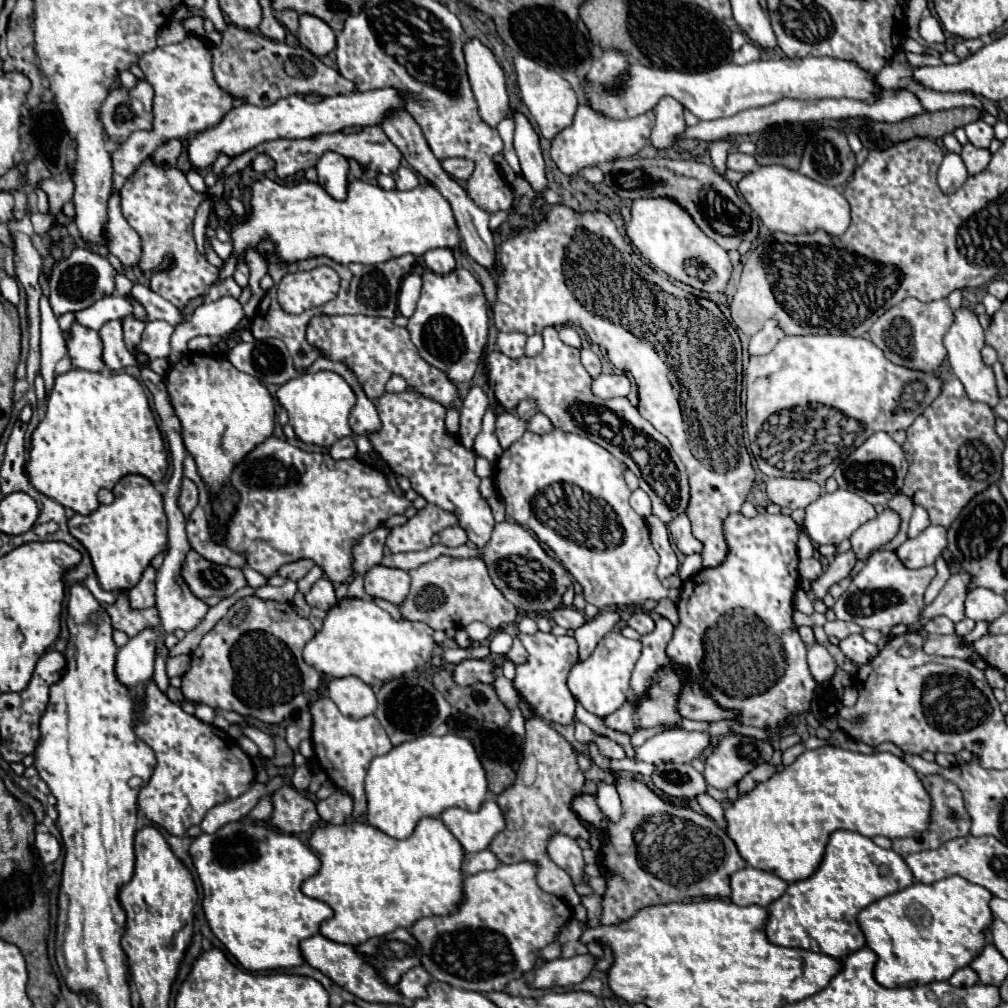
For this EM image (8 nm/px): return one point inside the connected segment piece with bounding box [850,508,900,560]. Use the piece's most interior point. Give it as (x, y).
(874, 534)

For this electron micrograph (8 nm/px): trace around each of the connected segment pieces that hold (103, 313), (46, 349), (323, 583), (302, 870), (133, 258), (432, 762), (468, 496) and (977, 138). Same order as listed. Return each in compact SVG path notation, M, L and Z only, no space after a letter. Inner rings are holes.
M106 296L102 300L98 300L96 304L92 304L90 308L80 310L76 314L76 322L86 328L98 330L98 328L102 328L102 324L106 324L110 320L124 320L130 314L132 314L132 304L126 298Z
M40 298L40 374L46 382L46 398L54 384L54 368L58 360L62 360L66 352L66 338L58 326L58 318L54 316L48 298Z
M322 578L318 580L312 590L308 592L306 596L308 604L310 606L316 606L316 608L322 608L322 610L330 610L338 600L334 596L334 588L332 588L332 582L328 578Z
M250 818L238 820L238 824L226 824L216 834L202 834L194 838L190 846L190 856L198 870L202 888L204 888L204 914L206 920L216 934L216 938L226 946L226 950L250 972L278 970L278 968L294 968L304 964L304 956L300 952L300 942L318 934L320 924L334 916L332 908L320 900L312 900L302 892L302 882L314 876L320 870L318 856L294 834L278 832L264 822L252 822ZM238 842L246 842L250 854L242 860L230 856L226 860L226 850L236 848Z
M112 192L110 202L108 202L108 226L106 226L106 234L110 238L108 242L108 250L120 258L120 262L124 266L136 266L142 258L142 240L136 234L134 228L130 228L130 224L126 222L126 218L120 212L120 192Z
M426 734L372 760L366 774L366 818L392 838L408 838L420 822L418 818L440 816L454 806L476 812L484 804L486 792L486 772L470 740L456 734Z
M412 390L384 394L376 400L376 408L382 420L382 430L370 434L374 450L384 458L394 474L410 478L412 488L430 504L452 512L458 518L458 526L466 530L476 546L486 546L496 522L478 488L480 478L474 472L474 452L466 450L460 440L444 428L446 408Z
M976 120L968 126L964 126L966 134L968 134L968 140L976 146L976 148L988 148L992 138L994 138L994 130L992 126L988 126L984 120Z

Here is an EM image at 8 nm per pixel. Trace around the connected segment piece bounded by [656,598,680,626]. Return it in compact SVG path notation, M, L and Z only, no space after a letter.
M660 600L658 602L658 606L656 606L656 612L660 612L662 616L666 616L670 622L672 622L672 626L678 626L678 610L676 610L676 604L672 602L672 600Z

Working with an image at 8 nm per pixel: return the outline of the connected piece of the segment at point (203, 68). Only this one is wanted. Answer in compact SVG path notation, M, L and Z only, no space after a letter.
M188 36L180 44L170 44L146 52L138 60L140 70L154 88L154 128L150 132L132 132L130 138L120 144L110 156L114 166L114 190L122 188L126 178L148 158L162 142L170 138L186 138L190 132L202 132L202 128L212 128L218 124L226 112L234 106L244 104L244 100L230 98L218 88L212 76L212 58L210 46L198 36Z

